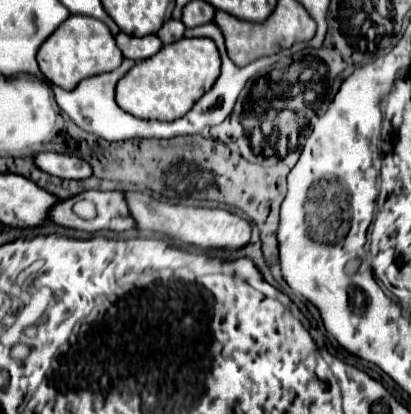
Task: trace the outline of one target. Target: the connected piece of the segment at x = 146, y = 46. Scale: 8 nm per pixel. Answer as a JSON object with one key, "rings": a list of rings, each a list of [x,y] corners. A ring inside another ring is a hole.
{"rings":[[[119,32],[115,36],[115,40],[117,40],[117,46],[123,52],[123,56],[131,58],[135,62],[157,54],[159,48],[163,46],[161,40],[155,34],[149,34],[149,36],[129,36],[125,32]]]}

